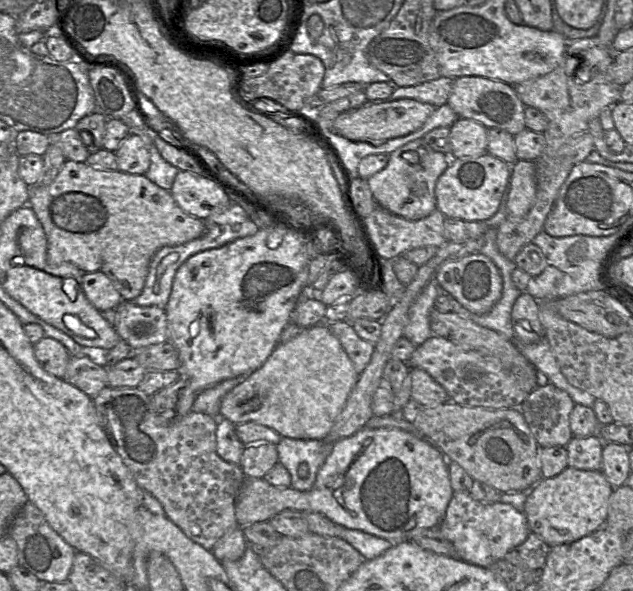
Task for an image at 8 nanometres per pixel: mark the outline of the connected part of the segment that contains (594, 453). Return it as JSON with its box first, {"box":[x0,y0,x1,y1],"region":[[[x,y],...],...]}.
{"box":[567,435,604,471],"region":[[[598,435],[576,437],[567,444],[568,467],[578,470],[602,471],[604,442]]]}

